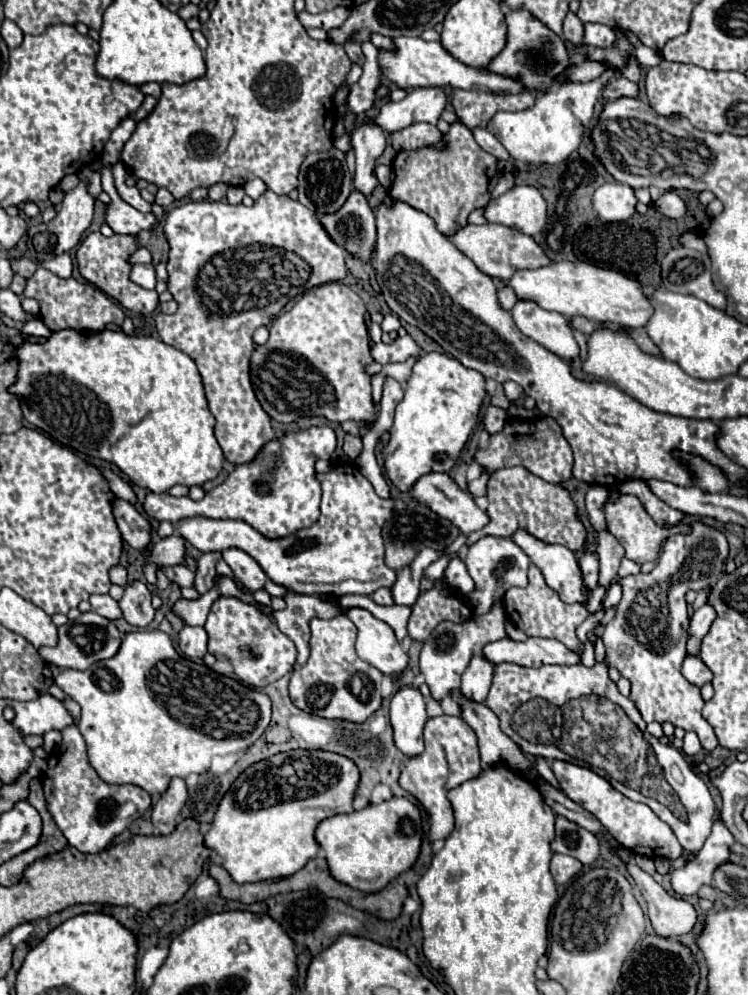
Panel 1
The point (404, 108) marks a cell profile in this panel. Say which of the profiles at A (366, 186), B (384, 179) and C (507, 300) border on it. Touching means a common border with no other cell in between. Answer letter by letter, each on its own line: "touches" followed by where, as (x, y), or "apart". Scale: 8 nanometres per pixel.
A: touches (379, 126)
B: apart
C: apart

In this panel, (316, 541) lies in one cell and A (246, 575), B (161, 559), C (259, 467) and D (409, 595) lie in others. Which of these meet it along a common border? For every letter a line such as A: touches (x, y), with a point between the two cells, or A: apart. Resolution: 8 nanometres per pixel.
A: touches (252, 557)
B: touches (183, 538)
C: touches (258, 530)
D: touches (394, 580)

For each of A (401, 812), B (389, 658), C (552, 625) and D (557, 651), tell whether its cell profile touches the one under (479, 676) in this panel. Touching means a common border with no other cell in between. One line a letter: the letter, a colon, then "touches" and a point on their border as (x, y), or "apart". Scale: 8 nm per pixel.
A: apart
B: apart
C: apart
D: touches (488, 659)

